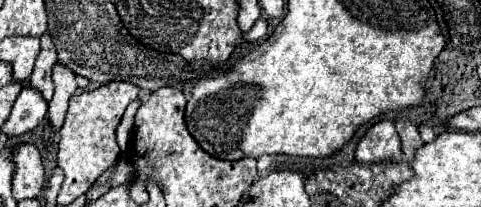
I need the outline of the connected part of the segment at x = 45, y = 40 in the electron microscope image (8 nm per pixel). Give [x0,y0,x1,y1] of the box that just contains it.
[31,32,55,102]

